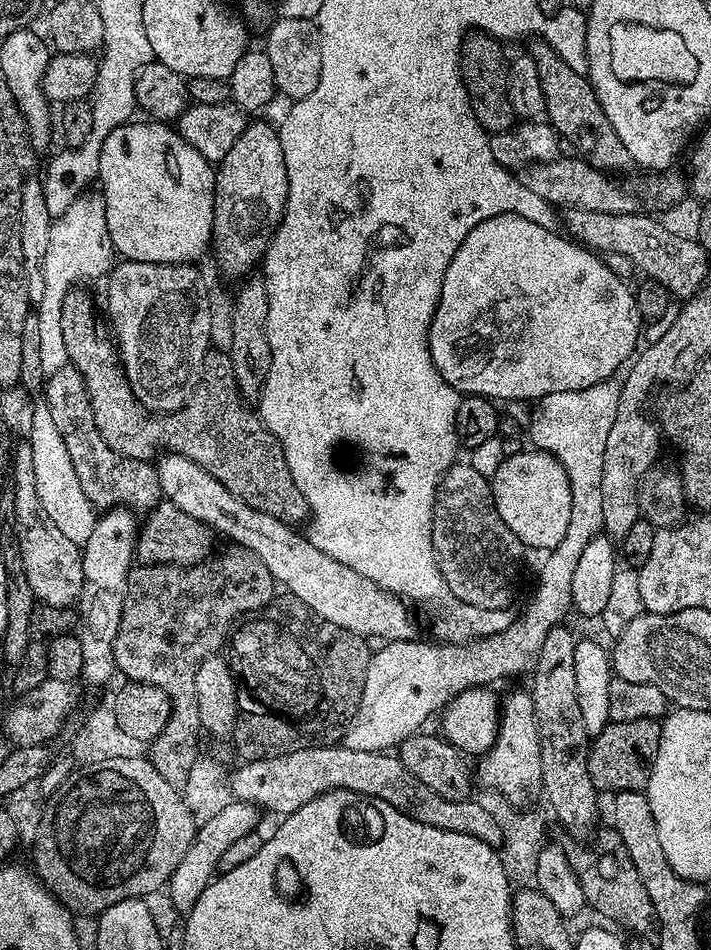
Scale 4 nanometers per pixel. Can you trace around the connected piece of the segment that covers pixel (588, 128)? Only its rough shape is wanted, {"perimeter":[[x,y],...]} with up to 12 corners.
{"perimeter":[[530,49],[547,123],[601,170],[633,167],[592,81]]}

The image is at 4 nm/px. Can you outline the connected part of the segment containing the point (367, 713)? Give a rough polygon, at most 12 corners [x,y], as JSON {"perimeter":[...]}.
{"perimeter":[[609,380],[550,394],[535,447],[570,478],[568,536],[502,632],[393,640],[346,748],[388,752],[460,692],[531,673],[601,535]]}

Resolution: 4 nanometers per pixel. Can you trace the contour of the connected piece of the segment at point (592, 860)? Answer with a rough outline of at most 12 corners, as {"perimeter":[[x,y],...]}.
{"perimeter":[[615,830],[568,848],[584,903],[613,925],[653,927],[646,886]]}

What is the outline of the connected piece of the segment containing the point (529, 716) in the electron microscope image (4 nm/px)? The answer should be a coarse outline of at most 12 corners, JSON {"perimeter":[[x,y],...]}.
{"perimeter":[[531,691],[502,700],[478,780],[520,806],[541,787]]}

